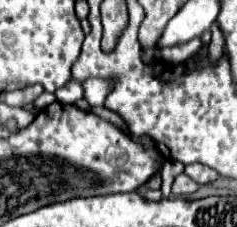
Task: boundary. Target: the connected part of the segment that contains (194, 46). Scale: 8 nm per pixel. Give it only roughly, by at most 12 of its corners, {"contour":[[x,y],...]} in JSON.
{"contour":[[201,38],[161,50],[163,60],[183,64],[201,48]]}

